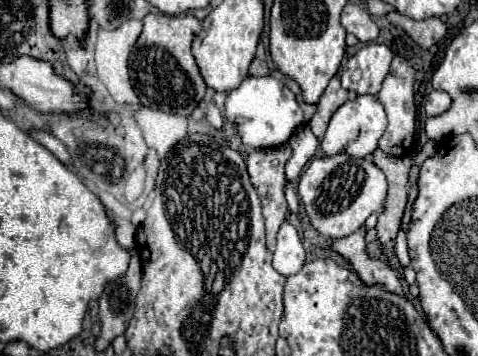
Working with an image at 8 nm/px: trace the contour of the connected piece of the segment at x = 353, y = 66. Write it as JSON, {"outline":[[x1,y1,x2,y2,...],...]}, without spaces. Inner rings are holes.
{"outline":[[367,44,347,60,339,74,343,88,357,94,377,94,393,60,385,44]]}

